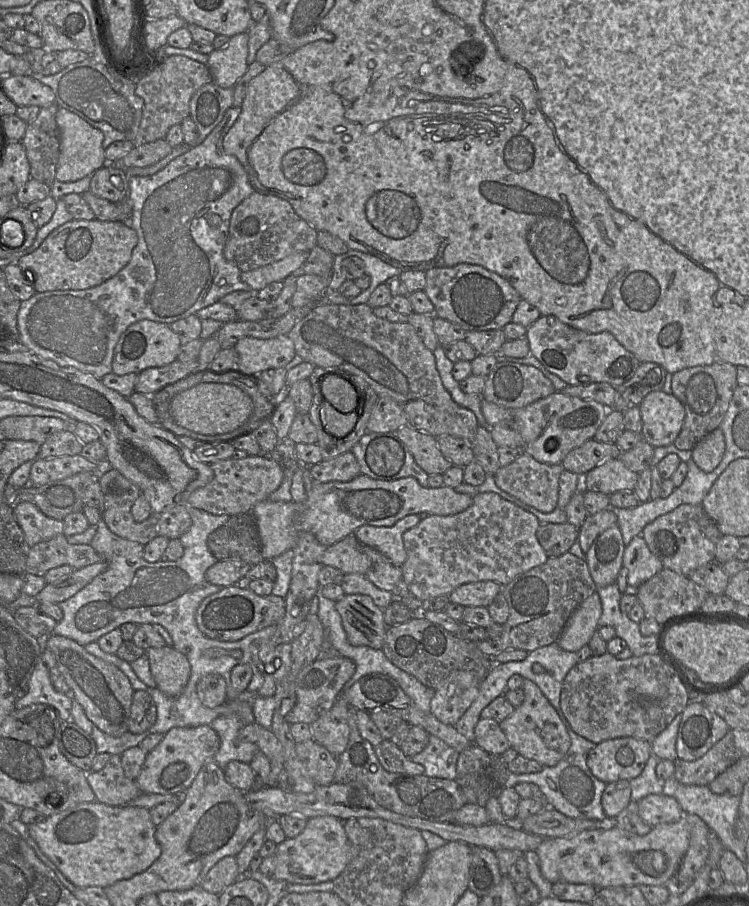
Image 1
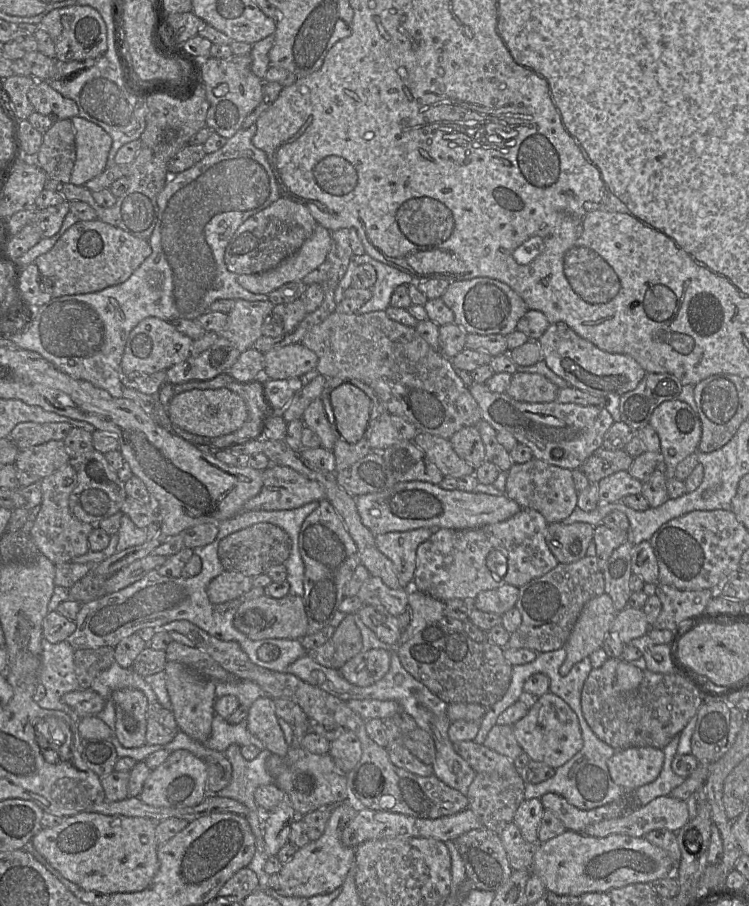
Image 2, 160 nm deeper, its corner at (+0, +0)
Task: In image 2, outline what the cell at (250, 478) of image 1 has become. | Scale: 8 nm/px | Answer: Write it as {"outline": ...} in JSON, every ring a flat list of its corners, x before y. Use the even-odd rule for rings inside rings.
{"outline":[[271,464,262,472,262,489,244,504,243,511,288,510,325,499,319,482,289,467]]}

